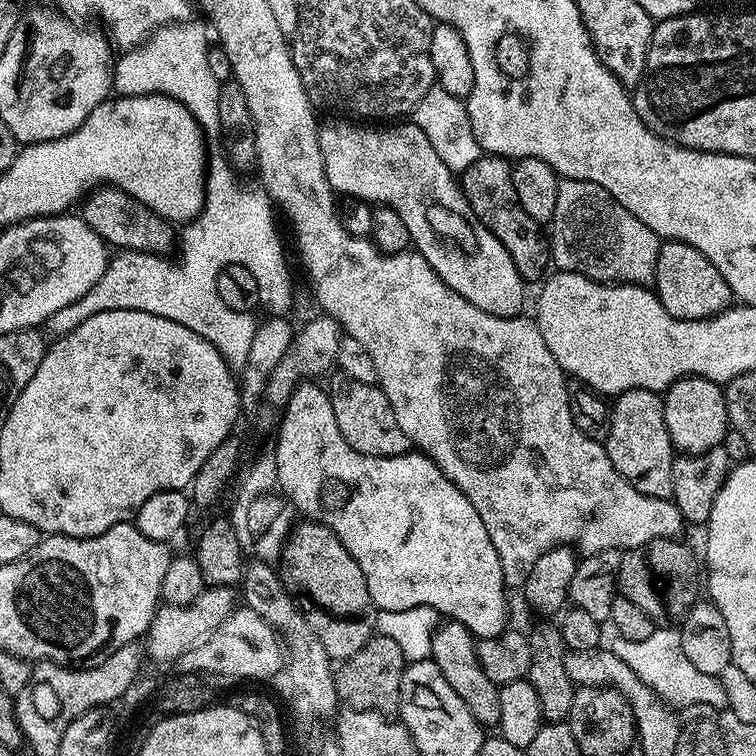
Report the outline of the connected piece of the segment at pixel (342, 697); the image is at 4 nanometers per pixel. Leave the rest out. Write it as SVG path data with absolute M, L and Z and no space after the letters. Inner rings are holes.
M374 634L350 659L343 661L335 669L336 698L344 708L363 712L396 714L400 711L400 687L406 661L402 646L390 638Z

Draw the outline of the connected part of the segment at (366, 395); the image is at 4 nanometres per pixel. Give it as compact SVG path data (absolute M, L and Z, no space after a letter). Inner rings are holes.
M342 371L332 378L326 391L330 406L334 406L334 422L338 422L338 430L342 430L342 438L351 448L371 456L400 456L409 451L406 434L402 434L402 426L398 426L398 418L394 418L394 410L390 410L390 402L379 386L358 382L358 378L350 378Z

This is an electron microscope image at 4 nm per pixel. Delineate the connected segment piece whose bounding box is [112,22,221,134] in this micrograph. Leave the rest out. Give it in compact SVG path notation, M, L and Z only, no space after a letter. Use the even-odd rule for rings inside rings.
M177 22L159 28L144 43L127 49L115 61L112 69L112 87L122 96L169 96L180 100L194 114L205 133L220 131L218 122L218 94L221 81L210 74L208 49L210 32L203 23Z

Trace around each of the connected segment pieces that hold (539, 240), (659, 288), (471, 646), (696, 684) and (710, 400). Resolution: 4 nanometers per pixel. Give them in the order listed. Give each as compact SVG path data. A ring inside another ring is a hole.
M482 154L462 173L459 182L470 210L506 246L510 258L514 258L514 266L518 266L518 274L525 282L539 281L550 268L550 240L545 233L544 236L540 233L537 217L522 210L522 202L518 202L518 193L514 191L512 164L505 157Z
M681 240L661 243L654 291L662 306L666 306L670 315L679 320L701 320L716 316L725 312L734 300L730 286L726 286L726 278L718 274L714 262Z
M444 622L437 627L432 636L431 660L436 663L438 670L442 670L442 678L450 682L451 688L466 702L470 714L485 729L495 729L502 718L502 706L500 705L500 688L486 678L486 670L482 670L482 662L478 662L476 653L477 641L465 624Z
M660 626L654 634L650 634L650 638L646 638L646 642L620 640L618 646L620 647L618 647L618 654L622 662L626 662L626 666L630 666L630 670L634 670L634 674L638 674L638 678L642 678L646 686L656 691L665 704L677 710L695 704L714 706L721 710L727 709L726 690L720 678L702 674L702 670L697 670L691 664L690 658L686 658L686 650L682 650L682 638L675 627Z
M683 376L663 393L666 430L673 449L680 454L702 454L721 447L724 435L730 430L724 389L704 376Z

